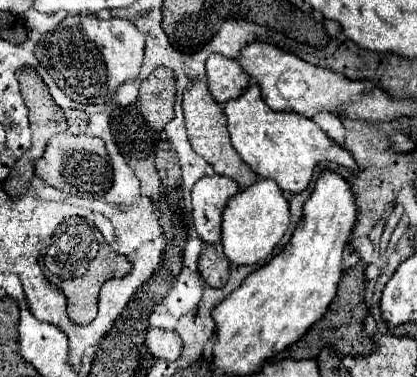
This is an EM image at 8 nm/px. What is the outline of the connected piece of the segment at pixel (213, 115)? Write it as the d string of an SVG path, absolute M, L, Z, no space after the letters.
M195 81L191 87L187 87L187 91L183 93L183 113L185 113L187 135L189 135L191 147L213 167L217 175L231 177L233 181L237 181L241 189L257 181L257 175L253 173L253 169L249 169L249 165L245 165L245 161L233 149L229 141L229 133L227 133L227 121L225 121L223 107L211 97L205 81Z

